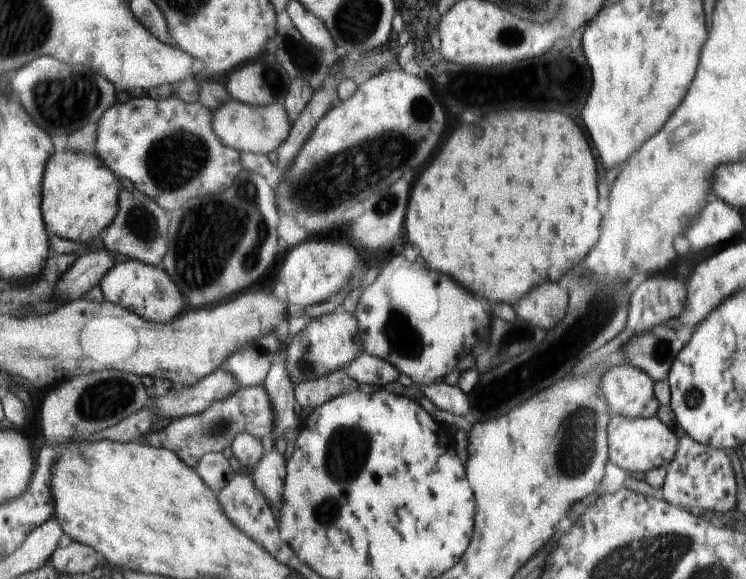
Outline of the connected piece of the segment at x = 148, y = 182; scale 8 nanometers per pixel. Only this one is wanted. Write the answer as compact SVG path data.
M174 96L161 100L131 97L128 102L112 105L97 122L95 156L102 159L126 185L143 192L170 214L194 197L217 195L229 189L244 169L240 150L227 147L217 137L213 129L213 114L200 102L187 103Z

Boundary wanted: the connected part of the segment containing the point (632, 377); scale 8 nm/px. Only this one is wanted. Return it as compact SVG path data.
M632 365L612 367L600 377L613 414L628 418L650 418L658 412L651 375Z

